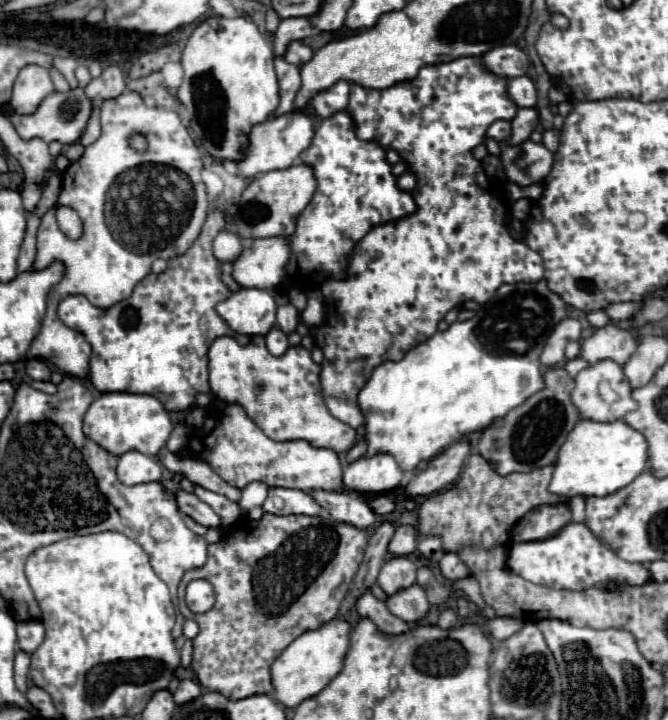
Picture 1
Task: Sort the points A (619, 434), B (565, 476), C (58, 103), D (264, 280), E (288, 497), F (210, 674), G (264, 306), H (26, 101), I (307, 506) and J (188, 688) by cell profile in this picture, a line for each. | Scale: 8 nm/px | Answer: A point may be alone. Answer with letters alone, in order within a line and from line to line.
A B
C
D
E I
F
G
H
J

